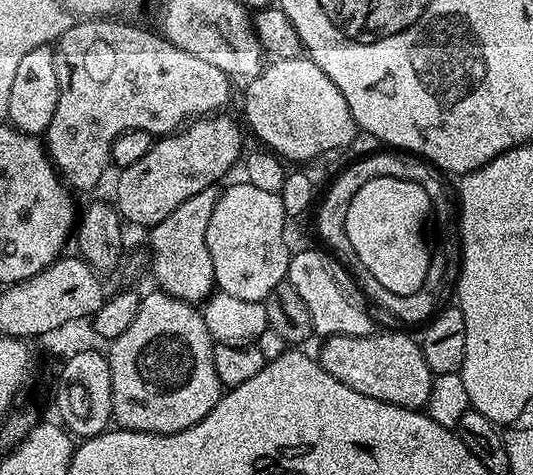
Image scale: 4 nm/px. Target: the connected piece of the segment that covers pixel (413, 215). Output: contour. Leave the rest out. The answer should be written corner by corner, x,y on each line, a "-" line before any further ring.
403,177
368,179
348,203
346,230
352,251
360,255
360,263
388,291
396,295
412,295
424,283
432,260
426,246
426,217
431,216
430,200
416,183

